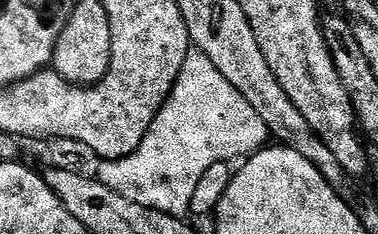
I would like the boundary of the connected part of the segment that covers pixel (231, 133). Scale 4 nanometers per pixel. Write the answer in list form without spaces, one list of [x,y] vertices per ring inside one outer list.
[[[194,48],[184,60],[184,68],[180,68],[180,76],[168,100],[160,108],[156,120],[152,120],[152,128],[148,128],[144,140],[140,140],[140,148],[123,158],[103,161],[98,177],[112,188],[112,192],[120,192],[120,196],[136,200],[136,204],[144,204],[144,208],[156,208],[168,216],[186,218],[190,214],[192,192],[196,192],[196,184],[200,184],[204,172],[208,172],[212,164],[233,163],[234,158],[245,160],[251,154],[257,154],[267,142],[268,131],[256,108],[252,108],[252,104],[220,76],[216,64],[212,64],[208,56]]]

